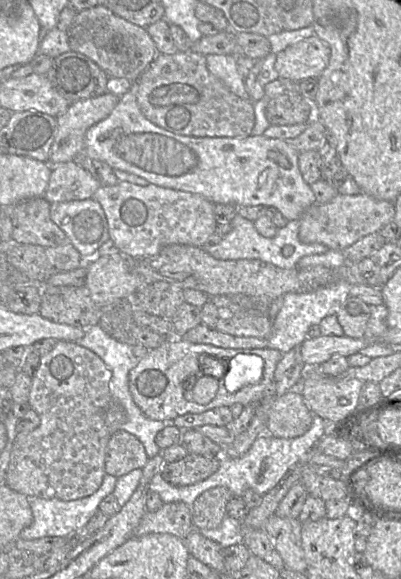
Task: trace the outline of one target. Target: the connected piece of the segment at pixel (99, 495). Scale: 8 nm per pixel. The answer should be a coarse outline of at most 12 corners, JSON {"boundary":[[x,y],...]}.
{"boundary":[[106,474],[91,496],[29,498],[33,521],[23,540],[75,537],[113,494]]}

